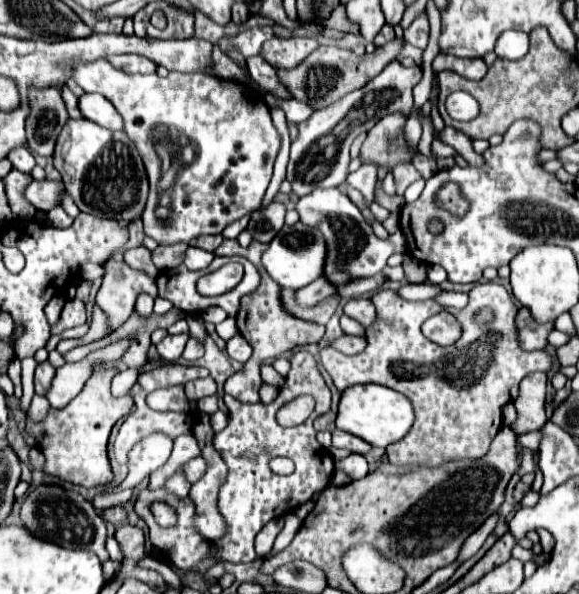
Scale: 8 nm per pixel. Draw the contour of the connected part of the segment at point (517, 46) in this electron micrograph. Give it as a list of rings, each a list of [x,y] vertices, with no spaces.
[[[504,31],[504,35],[496,41],[496,55],[502,59],[520,59],[528,53],[528,33],[520,31]]]

